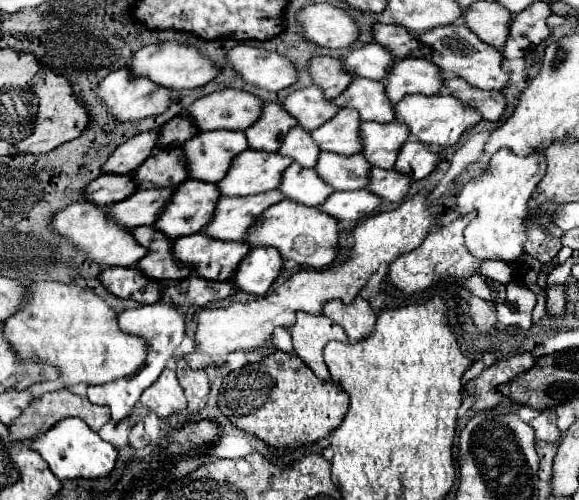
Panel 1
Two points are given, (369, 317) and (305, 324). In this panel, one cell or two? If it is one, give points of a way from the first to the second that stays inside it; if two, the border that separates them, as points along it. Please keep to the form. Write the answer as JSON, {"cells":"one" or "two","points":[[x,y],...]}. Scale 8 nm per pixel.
{"cells":"two","points":[[322,315],[342,326],[348,341]]}

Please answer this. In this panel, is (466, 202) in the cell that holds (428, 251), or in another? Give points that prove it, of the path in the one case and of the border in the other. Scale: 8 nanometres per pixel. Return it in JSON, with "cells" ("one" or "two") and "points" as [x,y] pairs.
{"cells":"two","points":[[459,215],[470,214],[476,211],[476,218],[465,228],[465,244],[471,254],[484,260]]}

